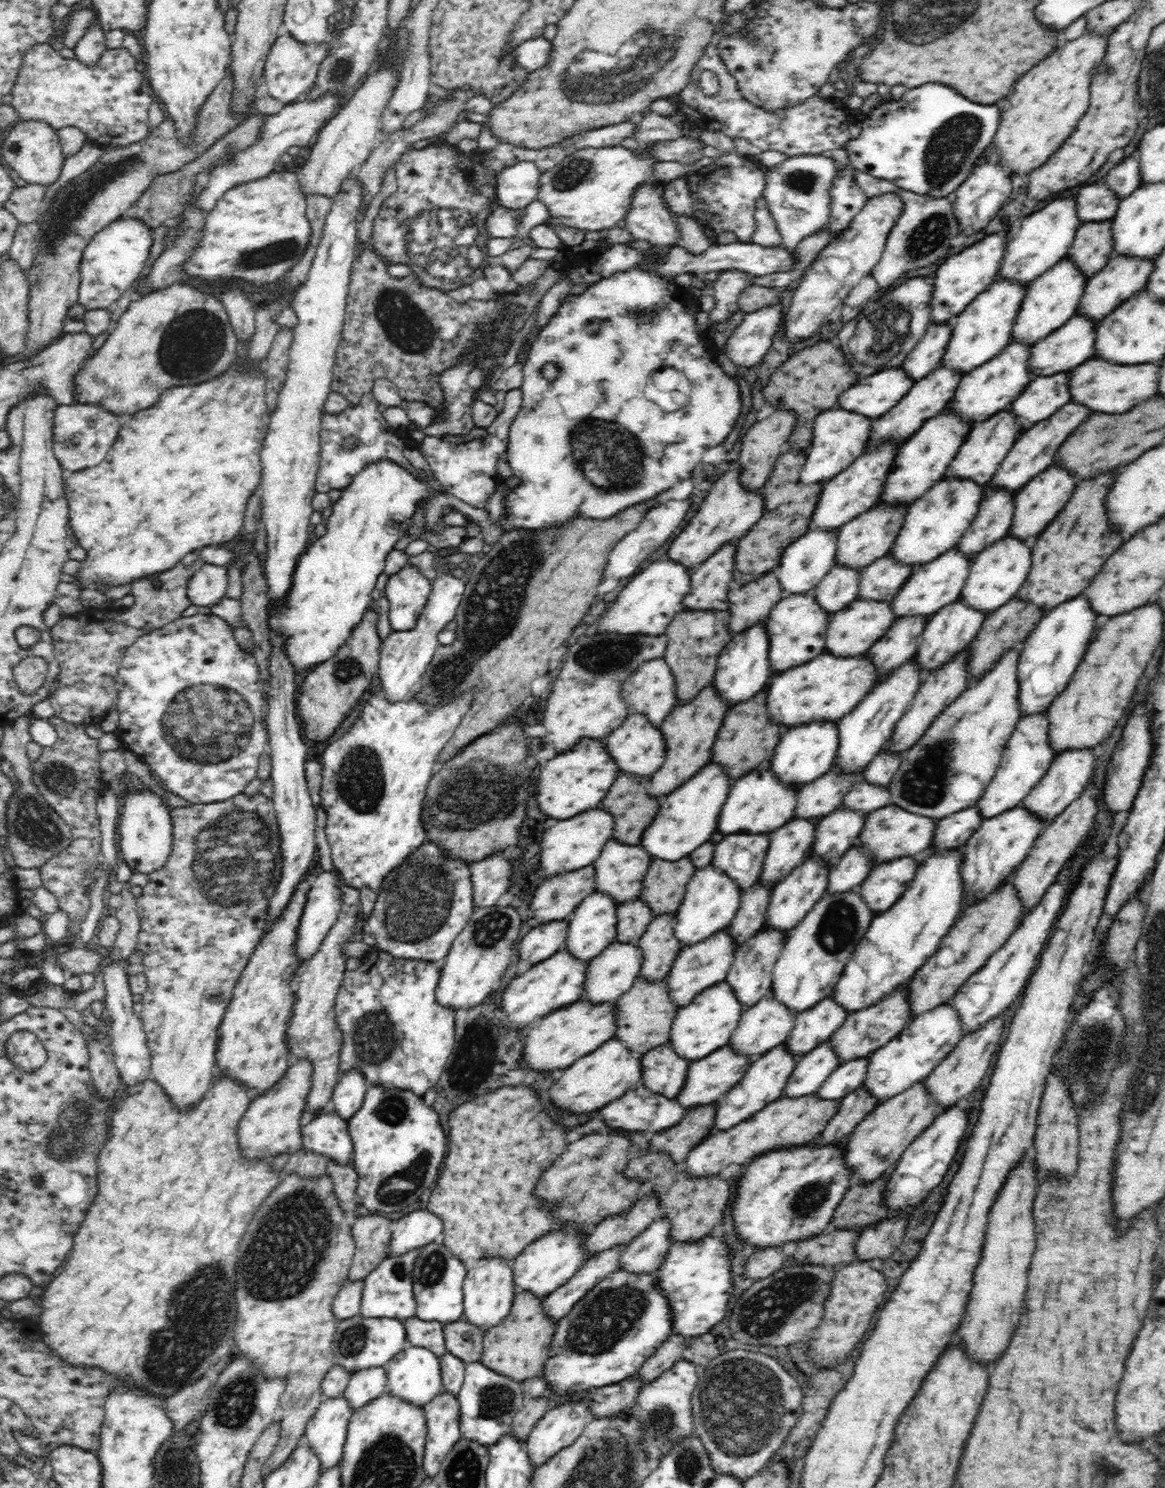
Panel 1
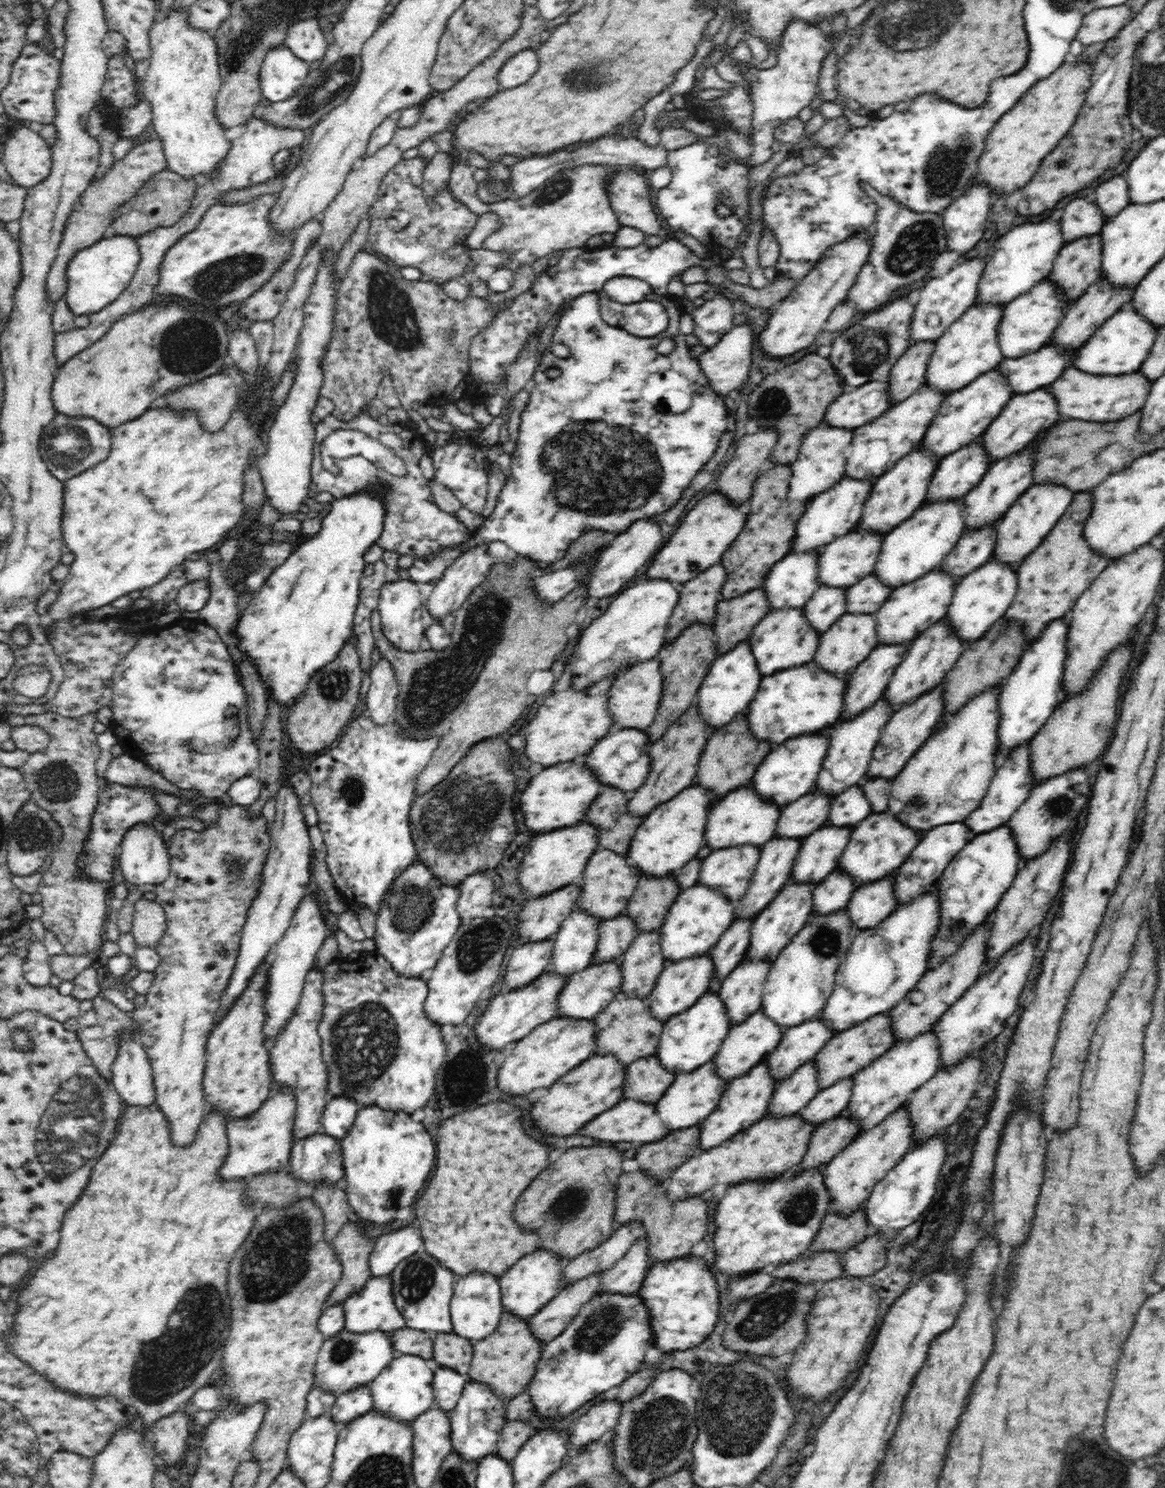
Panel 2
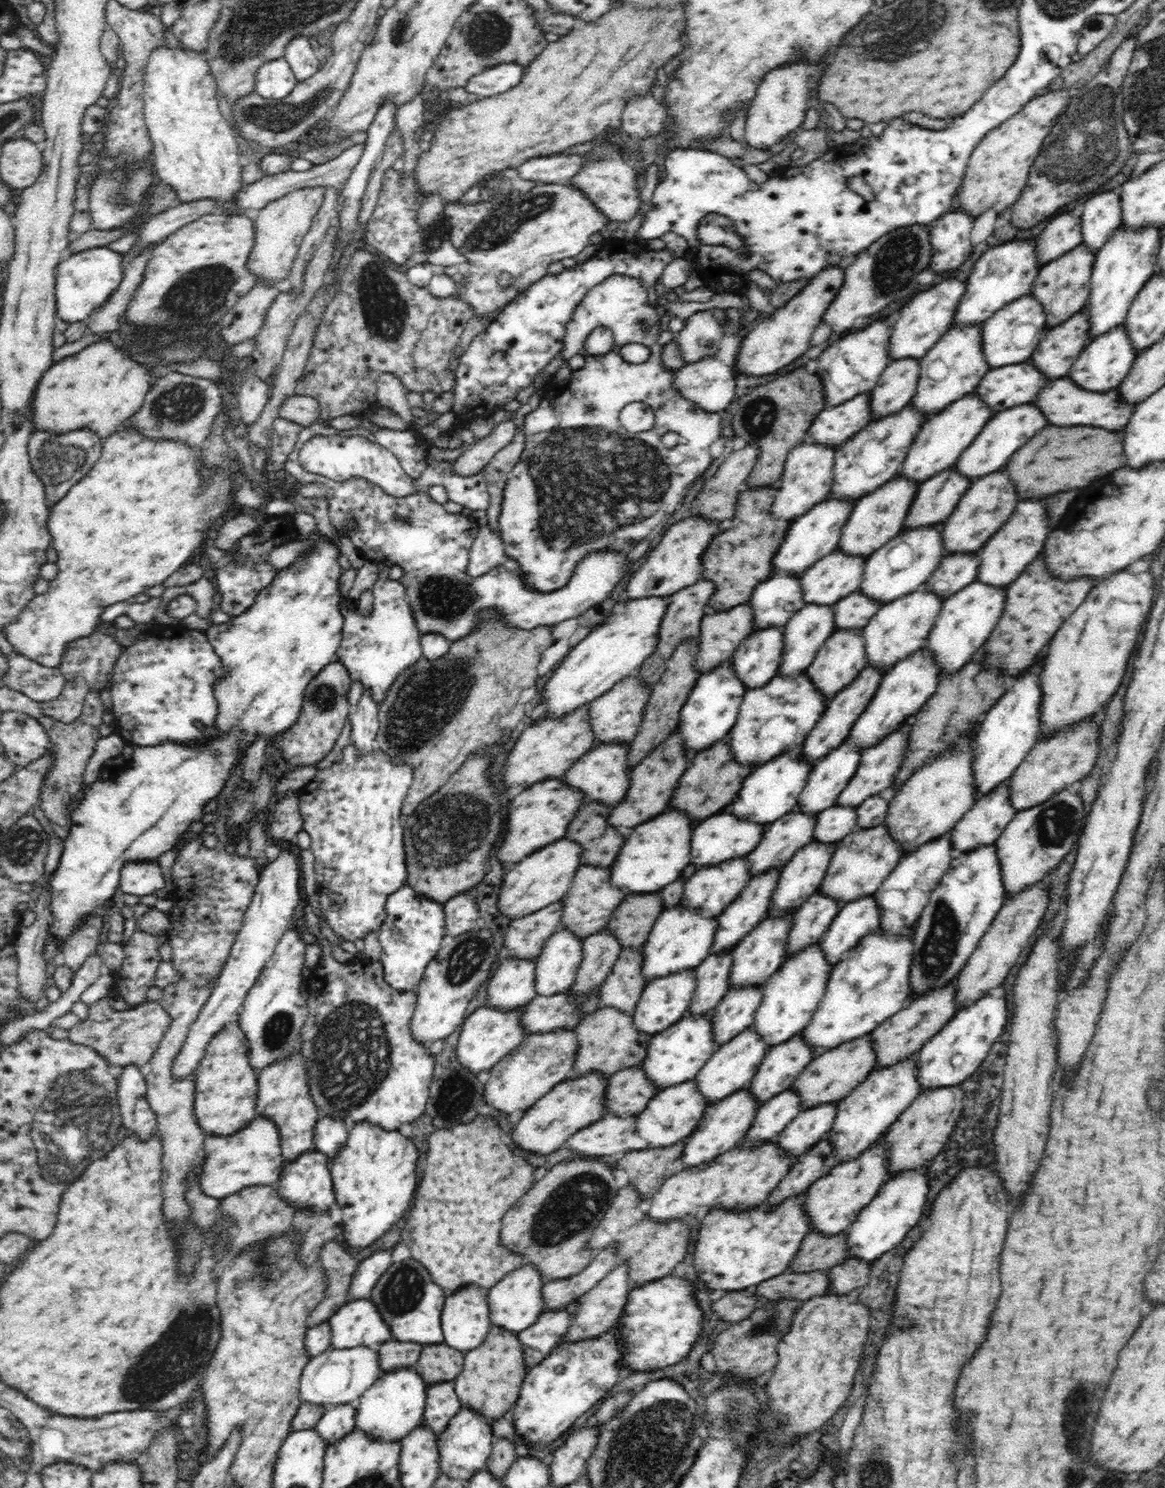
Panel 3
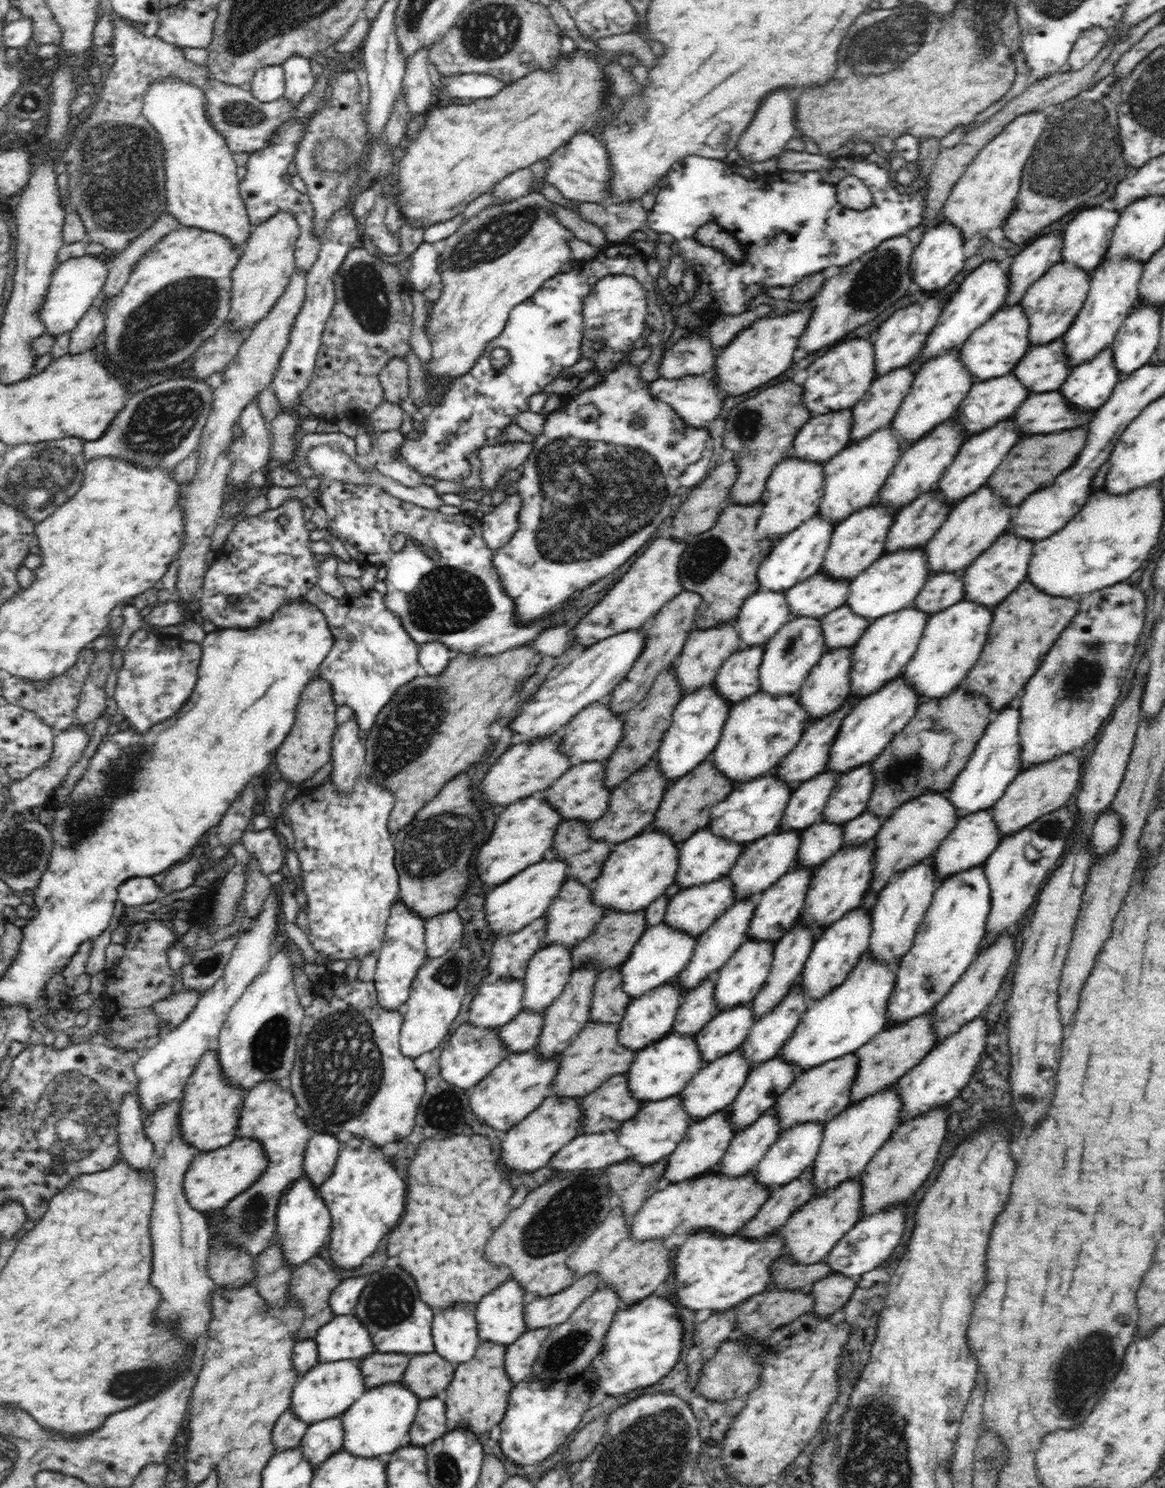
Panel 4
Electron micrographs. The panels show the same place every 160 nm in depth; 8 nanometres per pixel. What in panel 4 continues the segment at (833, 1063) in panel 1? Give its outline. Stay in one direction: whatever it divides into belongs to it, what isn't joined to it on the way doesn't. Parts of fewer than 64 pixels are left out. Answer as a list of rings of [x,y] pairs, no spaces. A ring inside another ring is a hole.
[[[769,1109],[754,1124],[736,1132],[714,1171],[727,1178],[736,1178],[754,1170],[780,1132],[778,1117]]]

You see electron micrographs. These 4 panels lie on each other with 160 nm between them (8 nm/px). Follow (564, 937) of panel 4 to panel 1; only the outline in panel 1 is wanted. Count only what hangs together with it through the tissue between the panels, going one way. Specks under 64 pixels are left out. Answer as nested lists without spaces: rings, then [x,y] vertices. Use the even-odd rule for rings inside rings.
[[[612,838],[606,842],[600,856],[593,862],[595,868],[595,890],[611,894],[611,897],[622,904],[628,900],[635,900],[641,893],[642,882],[653,858],[641,847],[628,846]]]

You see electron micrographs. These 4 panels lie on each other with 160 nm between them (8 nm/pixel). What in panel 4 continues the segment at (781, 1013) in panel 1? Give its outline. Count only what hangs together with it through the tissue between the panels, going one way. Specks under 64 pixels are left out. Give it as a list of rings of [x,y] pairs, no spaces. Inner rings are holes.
[[[740,1047],[732,1050],[726,1056],[720,1056],[718,1060],[708,1063],[703,1069],[692,1077],[692,1081],[684,1088],[684,1091],[679,1095],[681,1097],[681,1105],[687,1112],[687,1115],[693,1120],[698,1122],[702,1118],[708,1118],[716,1112],[721,1112],[730,1108],[732,1102],[740,1093],[740,1090],[746,1084],[746,1080],[750,1071],[754,1066],[752,1062],[748,1062],[741,1053]]]

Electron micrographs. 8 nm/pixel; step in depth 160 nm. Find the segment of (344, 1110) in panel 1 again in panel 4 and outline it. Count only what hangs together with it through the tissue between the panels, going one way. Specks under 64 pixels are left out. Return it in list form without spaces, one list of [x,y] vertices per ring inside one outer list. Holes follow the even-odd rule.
[[[312,1133],[304,1153],[303,1174],[315,1188],[319,1189],[322,1183],[330,1178],[338,1152],[340,1144],[334,1134]]]

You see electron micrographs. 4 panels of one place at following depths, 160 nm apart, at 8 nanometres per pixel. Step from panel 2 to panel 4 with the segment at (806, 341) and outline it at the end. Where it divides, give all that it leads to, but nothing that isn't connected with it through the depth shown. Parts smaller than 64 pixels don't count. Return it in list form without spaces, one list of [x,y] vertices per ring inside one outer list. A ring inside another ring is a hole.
[[[813,301],[804,310],[783,312],[781,316],[762,318],[744,328],[732,342],[720,348],[715,358],[714,375],[717,386],[725,396],[740,396],[758,386],[764,386],[768,380],[780,376],[792,366],[792,354],[798,348],[798,339],[804,332],[808,319],[813,313]]]

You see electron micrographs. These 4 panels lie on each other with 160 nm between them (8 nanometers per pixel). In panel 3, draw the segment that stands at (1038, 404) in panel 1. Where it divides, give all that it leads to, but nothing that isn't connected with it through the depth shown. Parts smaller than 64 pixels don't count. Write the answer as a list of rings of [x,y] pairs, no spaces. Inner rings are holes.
[[[1024,402],[1012,408],[1000,410],[984,425],[972,444],[959,456],[955,465],[956,471],[973,482],[992,472],[1000,471],[1004,469],[1008,459],[1016,450],[1046,426],[1048,424],[1044,413],[1040,412],[1040,409],[1032,402]]]

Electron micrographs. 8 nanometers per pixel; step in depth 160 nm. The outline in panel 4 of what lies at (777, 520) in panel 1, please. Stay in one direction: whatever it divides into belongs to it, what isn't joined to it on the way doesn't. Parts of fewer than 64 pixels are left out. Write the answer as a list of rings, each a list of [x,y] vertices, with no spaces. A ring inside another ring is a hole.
[[[762,500],[752,505],[729,503],[710,530],[686,540],[688,548],[678,565],[682,590],[695,592],[704,601],[697,612],[695,630],[708,630],[735,620],[747,598],[760,590],[756,573],[769,555],[768,546],[773,548],[774,545],[770,540],[758,537],[757,522],[764,506]]]

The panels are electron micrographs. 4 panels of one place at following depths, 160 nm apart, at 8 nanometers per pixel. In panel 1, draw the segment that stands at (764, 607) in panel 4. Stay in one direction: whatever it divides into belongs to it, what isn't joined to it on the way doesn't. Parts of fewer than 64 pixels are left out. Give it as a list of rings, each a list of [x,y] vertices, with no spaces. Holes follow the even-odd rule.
[[[809,530],[805,536],[802,536],[788,547],[783,552],[780,564],[773,570],[773,573],[779,578],[784,596],[812,592],[813,588],[828,574],[828,571],[834,565],[836,548],[838,548],[837,532],[818,530]]]

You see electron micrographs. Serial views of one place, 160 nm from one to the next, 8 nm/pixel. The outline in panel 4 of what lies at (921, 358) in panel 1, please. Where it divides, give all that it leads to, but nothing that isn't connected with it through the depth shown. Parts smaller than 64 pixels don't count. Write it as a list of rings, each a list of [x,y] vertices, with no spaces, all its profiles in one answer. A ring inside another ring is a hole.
[[[907,365],[902,368],[896,368],[896,370],[890,370],[888,374],[874,379],[868,392],[865,392],[864,396],[862,396],[854,406],[851,406],[852,422],[850,443],[864,440],[864,438],[868,438],[872,432],[890,426],[896,411],[900,408],[901,402],[910,392],[914,375],[915,373],[911,370],[911,367]]]

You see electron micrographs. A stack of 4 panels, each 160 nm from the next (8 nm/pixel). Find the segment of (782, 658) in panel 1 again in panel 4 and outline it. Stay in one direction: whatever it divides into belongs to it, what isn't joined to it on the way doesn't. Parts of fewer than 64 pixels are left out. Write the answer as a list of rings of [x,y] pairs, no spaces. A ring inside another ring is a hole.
[[[766,644],[742,647],[720,666],[713,688],[729,704],[735,705],[759,691],[759,666]]]

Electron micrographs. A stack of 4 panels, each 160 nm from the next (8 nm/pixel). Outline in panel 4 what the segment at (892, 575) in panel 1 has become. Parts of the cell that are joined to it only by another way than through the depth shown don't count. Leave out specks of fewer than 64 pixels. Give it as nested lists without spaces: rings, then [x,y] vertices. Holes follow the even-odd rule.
[[[848,605],[832,610],[821,618],[825,645],[830,648],[853,648],[871,623],[858,615]]]

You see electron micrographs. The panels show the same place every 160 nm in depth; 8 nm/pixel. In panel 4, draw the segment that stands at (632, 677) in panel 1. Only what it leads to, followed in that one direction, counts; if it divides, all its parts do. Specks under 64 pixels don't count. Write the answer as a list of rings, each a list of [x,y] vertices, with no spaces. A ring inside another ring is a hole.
[[[594,703],[586,706],[572,720],[564,725],[562,730],[558,732],[562,735],[562,746],[560,751],[563,754],[568,753],[568,758],[577,763],[594,762],[594,760],[606,760],[620,744],[623,737],[623,714],[613,714],[609,704]]]

